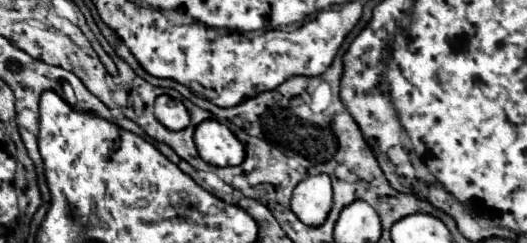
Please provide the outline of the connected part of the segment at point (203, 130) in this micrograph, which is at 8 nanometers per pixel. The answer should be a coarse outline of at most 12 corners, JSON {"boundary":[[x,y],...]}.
{"boundary":[[227,125],[195,127],[199,157],[215,167],[239,165],[245,149]]}

